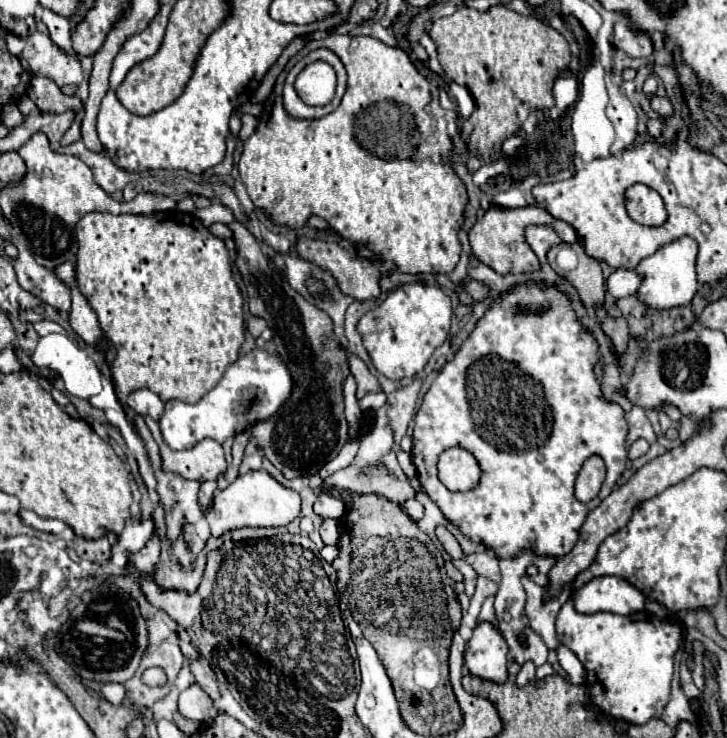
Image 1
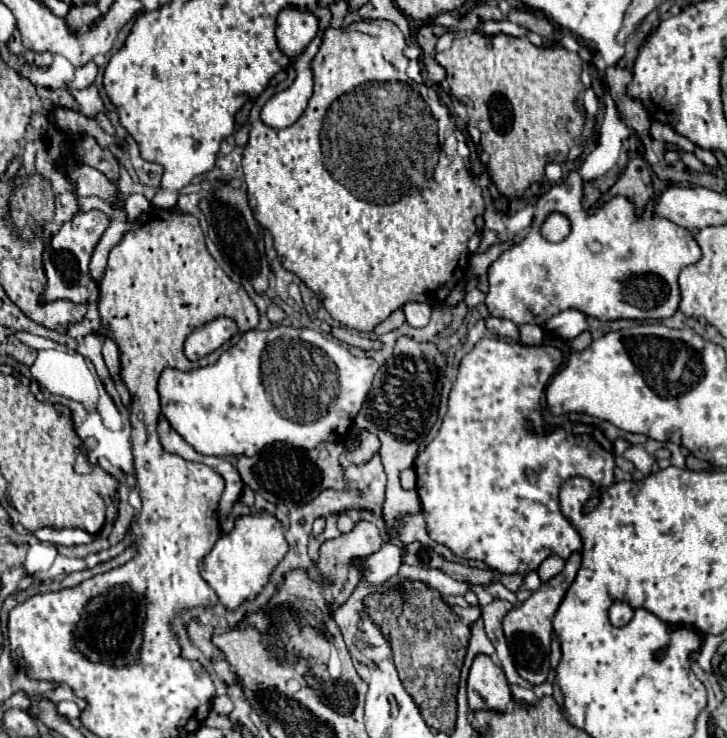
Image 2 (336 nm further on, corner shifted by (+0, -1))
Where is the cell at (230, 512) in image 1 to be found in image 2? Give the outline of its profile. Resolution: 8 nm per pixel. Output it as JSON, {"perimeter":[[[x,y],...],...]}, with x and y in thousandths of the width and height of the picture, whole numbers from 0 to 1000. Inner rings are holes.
{"perimeter":[[[352,692],[349,698],[325,703],[322,720],[297,733],[292,747],[275,763],[275,779],[297,801],[303,817],[314,828],[322,828],[336,814],[352,812],[352,806],[369,793],[377,768],[385,763],[393,747],[396,736],[385,706],[366,692]]]}

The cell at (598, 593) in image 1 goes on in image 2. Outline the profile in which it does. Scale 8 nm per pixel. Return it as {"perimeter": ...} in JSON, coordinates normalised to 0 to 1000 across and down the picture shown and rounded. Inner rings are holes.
{"perimeter":[[[845,817],[845,820],[839,822],[839,844],[842,844],[845,850],[858,850],[858,847],[864,847],[867,839],[869,839],[869,833],[872,833],[872,825],[864,822],[864,817]]]}

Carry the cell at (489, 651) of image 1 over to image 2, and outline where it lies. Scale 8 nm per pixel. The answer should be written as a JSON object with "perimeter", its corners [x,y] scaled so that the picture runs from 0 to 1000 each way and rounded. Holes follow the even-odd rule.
{"perimeter":[[[657,888],[644,917],[644,955],[649,963],[696,963],[704,953],[693,909],[671,888]]]}

